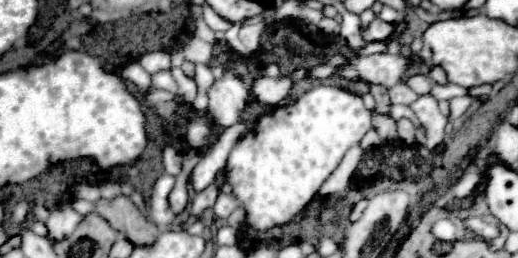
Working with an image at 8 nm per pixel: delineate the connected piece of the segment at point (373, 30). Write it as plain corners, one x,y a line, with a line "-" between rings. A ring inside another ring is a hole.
374,19
370,25
366,25
366,27
360,29
364,41
386,39
386,37
392,35
392,31
394,31
394,23
386,23
386,21
380,21
380,19

